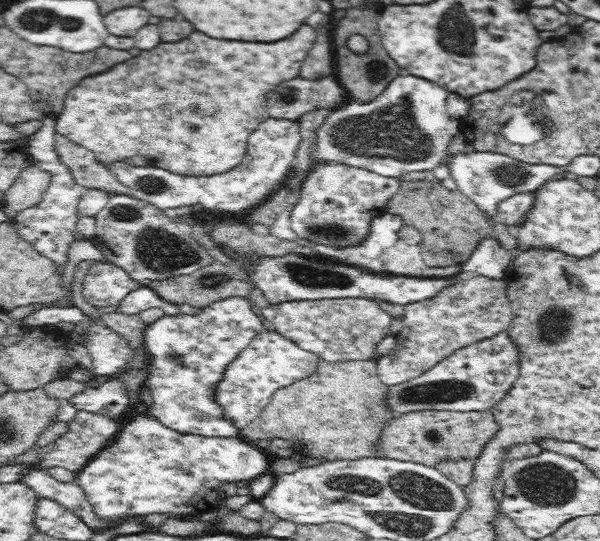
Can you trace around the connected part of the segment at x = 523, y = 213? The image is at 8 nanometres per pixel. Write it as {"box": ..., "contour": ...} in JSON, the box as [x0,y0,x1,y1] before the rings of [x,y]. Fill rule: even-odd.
{"box":[495,192,535,226],"contour":[[[518,192],[505,197],[496,205],[495,218],[505,226],[524,223],[535,203],[535,194],[530,192]]]}

